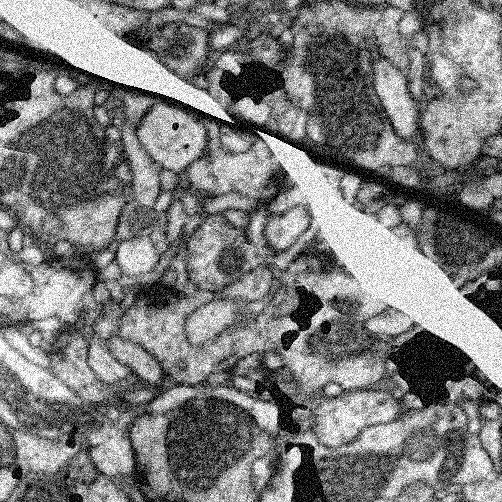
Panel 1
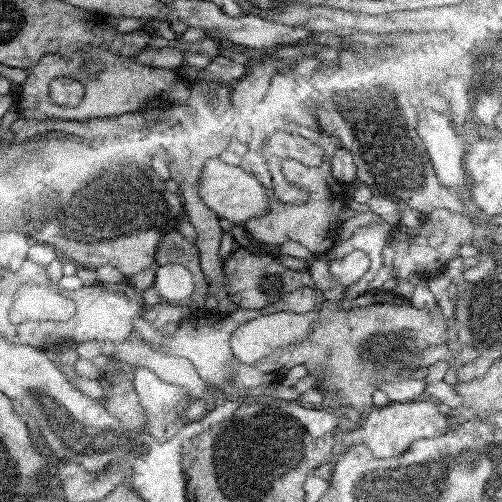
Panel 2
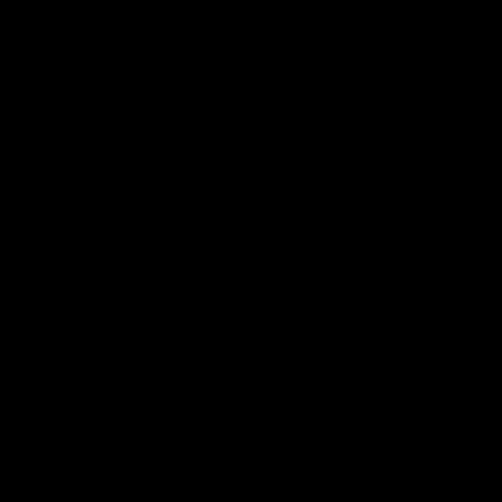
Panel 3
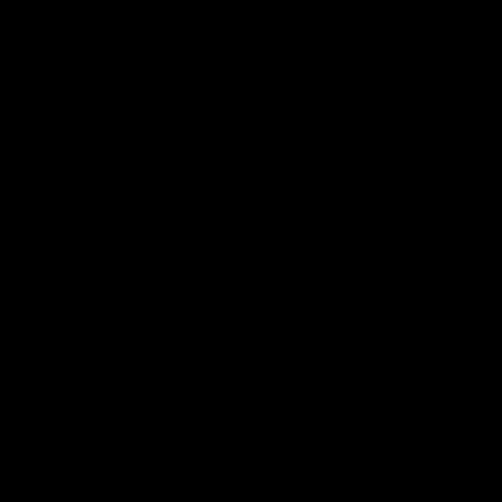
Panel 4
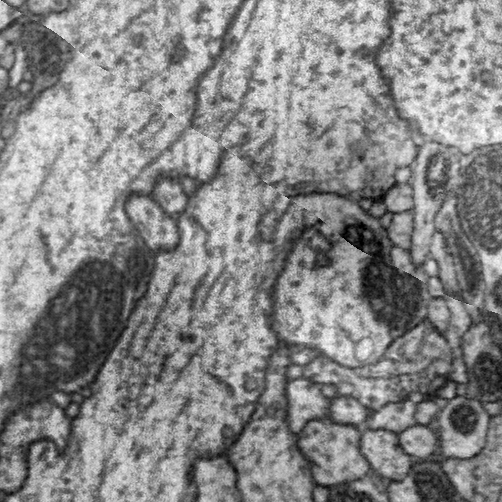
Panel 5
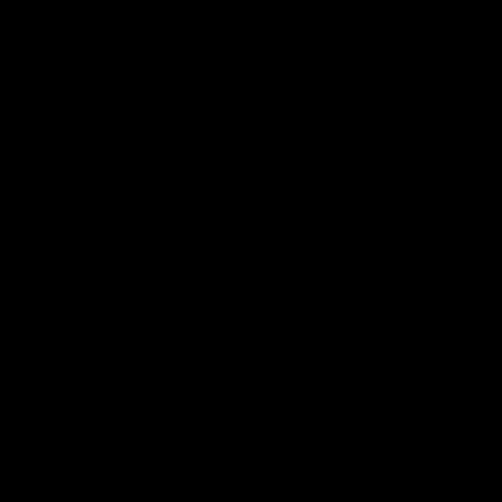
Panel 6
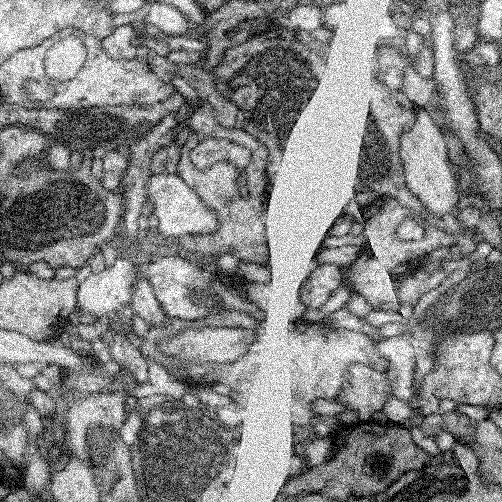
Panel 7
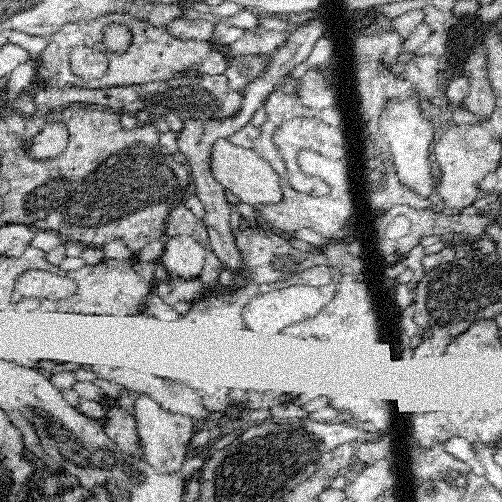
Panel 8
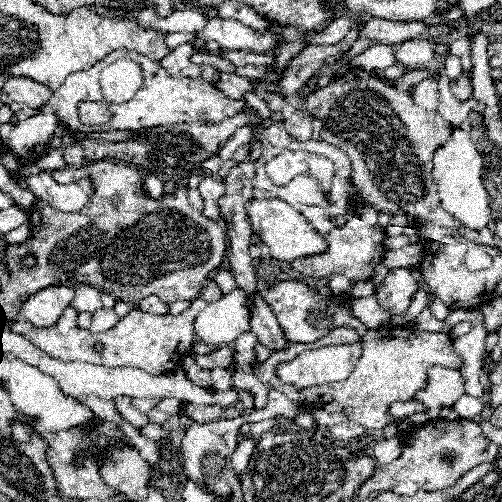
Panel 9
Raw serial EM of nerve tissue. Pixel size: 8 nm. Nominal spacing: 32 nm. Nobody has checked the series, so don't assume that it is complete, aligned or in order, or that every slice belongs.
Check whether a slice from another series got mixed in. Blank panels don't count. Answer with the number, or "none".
5

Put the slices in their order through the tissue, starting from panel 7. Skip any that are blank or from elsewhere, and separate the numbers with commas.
7, 9, 8, 2, 1

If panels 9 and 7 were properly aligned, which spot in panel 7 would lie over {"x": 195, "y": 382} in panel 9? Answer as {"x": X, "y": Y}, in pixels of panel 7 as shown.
{"x": 76, "y": 350}

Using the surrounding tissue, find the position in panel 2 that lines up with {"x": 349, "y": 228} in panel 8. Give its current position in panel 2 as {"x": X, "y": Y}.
{"x": 330, "y": 243}

